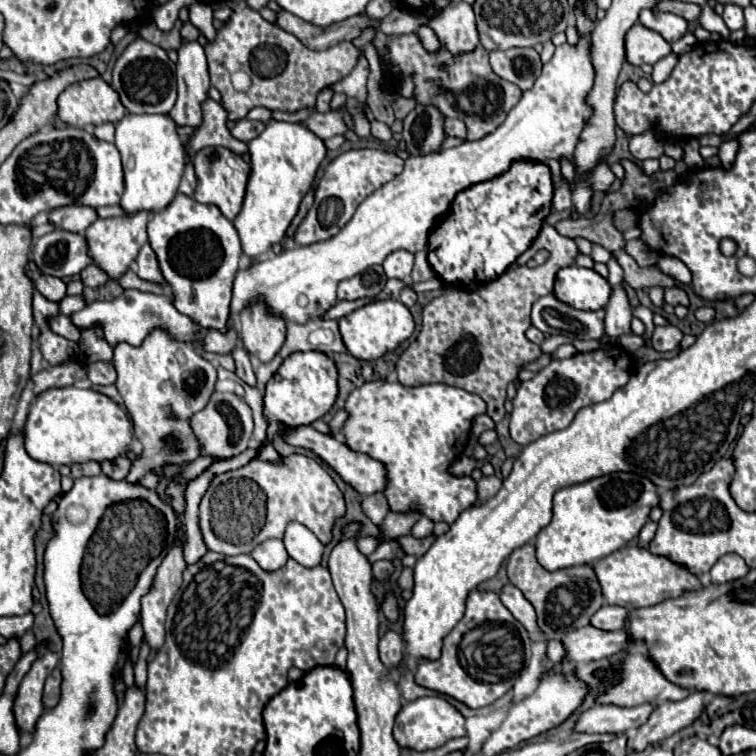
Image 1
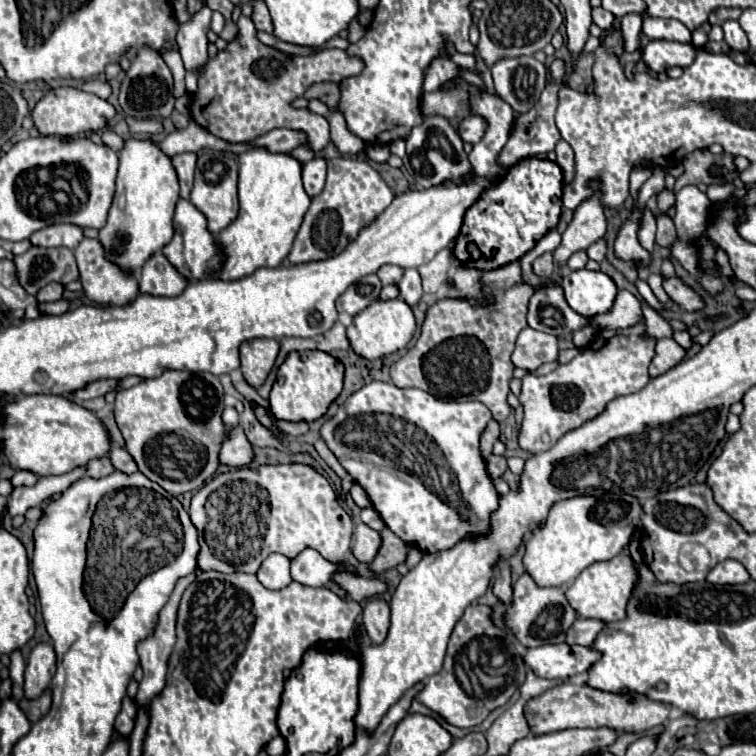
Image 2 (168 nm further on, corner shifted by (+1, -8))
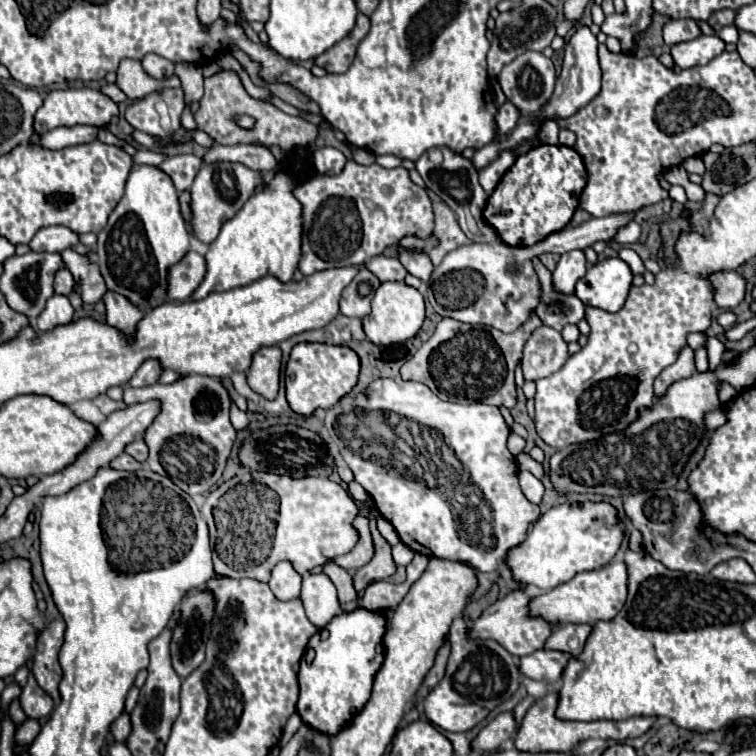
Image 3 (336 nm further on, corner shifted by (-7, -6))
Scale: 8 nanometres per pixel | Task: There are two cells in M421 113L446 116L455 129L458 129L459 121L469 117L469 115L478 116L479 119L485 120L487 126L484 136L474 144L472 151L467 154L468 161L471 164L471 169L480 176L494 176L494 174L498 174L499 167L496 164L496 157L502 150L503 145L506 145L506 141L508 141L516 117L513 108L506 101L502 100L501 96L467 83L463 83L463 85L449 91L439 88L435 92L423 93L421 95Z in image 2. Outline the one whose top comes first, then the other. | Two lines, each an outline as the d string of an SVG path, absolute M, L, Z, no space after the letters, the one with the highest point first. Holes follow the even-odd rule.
M463 83L463 85L464 89L467 90L467 104L469 104L470 115L478 116L479 119L485 120L485 124L487 124L484 136L474 144L472 151L467 154L468 161L471 164L471 169L476 171L478 175L494 176L499 171L496 157L502 150L503 145L506 145L506 141L508 141L516 117L515 112L510 104L502 100L498 94L492 94L492 92L473 84Z
M460 85L449 91L439 90L421 95L421 113L440 114L450 120L452 126L458 129L459 121L470 115L467 104L467 90Z

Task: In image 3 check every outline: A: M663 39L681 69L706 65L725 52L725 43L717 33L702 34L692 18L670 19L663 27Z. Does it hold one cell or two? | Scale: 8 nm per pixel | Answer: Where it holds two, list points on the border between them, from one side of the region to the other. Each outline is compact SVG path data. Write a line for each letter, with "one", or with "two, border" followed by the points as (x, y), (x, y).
A: two, border (702, 34), (687, 41), (679, 41), (670, 48)

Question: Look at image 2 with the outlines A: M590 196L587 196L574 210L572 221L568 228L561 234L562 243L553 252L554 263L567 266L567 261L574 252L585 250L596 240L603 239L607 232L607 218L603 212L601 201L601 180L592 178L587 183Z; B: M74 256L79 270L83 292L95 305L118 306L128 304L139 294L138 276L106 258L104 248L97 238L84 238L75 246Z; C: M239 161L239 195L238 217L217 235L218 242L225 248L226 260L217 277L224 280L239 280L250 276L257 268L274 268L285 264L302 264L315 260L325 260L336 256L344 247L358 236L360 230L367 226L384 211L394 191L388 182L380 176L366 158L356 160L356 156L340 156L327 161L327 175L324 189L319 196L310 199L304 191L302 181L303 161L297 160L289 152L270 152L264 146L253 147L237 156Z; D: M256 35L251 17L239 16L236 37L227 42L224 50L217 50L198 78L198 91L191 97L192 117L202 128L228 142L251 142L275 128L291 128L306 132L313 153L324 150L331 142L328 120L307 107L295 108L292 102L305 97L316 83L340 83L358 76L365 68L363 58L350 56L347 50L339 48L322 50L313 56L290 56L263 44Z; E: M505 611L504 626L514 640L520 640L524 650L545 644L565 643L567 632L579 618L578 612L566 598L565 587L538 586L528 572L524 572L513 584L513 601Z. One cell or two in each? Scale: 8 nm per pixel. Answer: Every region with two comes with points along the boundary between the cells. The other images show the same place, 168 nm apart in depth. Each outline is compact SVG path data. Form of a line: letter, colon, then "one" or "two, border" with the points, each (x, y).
A: one
B: one
C: two, border (311, 199), (293, 237), (286, 261)
D: one
E: one

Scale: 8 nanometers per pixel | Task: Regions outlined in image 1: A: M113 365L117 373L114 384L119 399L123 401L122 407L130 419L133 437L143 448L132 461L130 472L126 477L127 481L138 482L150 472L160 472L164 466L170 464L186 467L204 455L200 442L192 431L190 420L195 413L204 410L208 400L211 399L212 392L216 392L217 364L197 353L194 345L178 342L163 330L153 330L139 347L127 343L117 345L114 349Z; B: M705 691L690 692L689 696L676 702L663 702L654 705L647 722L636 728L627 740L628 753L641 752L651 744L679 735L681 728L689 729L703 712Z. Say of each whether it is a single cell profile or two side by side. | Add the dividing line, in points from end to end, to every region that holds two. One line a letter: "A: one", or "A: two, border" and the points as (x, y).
A: one
B: one

